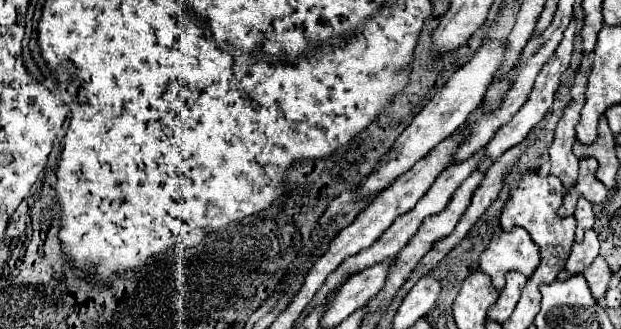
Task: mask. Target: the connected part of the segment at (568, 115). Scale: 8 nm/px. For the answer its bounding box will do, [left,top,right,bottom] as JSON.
[549,96,585,188]

